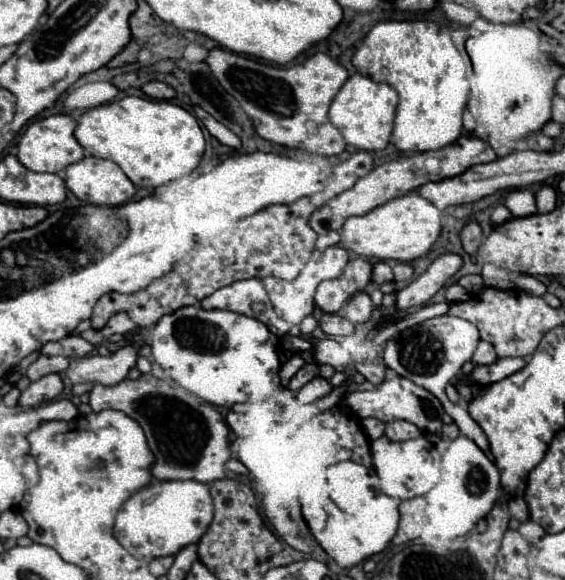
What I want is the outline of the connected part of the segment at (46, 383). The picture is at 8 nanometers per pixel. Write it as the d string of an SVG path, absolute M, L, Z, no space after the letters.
M52 373L36 382L32 382L20 396L18 406L22 408L32 408L44 402L50 402L54 398L58 398L58 394L62 394L64 385L59 374Z

